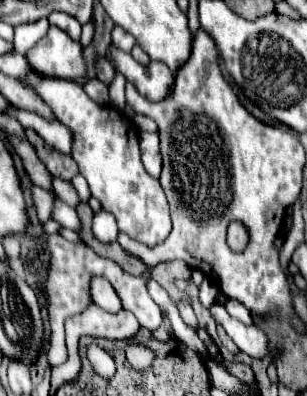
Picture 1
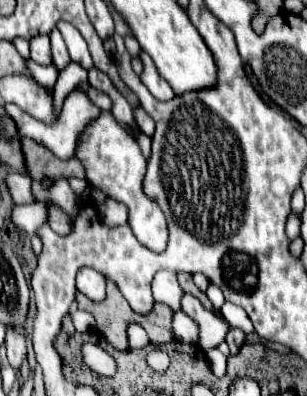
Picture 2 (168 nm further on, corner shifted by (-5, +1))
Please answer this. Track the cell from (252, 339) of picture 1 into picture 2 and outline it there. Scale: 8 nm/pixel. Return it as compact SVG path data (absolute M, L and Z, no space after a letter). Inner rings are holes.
M184 294L182 298L182 312L186 312L190 318L194 318L200 324L200 346L202 350L212 350L220 342L224 342L226 332L230 330L230 324L226 324L224 316L216 316L212 310L206 310L200 306L200 300L192 294Z

